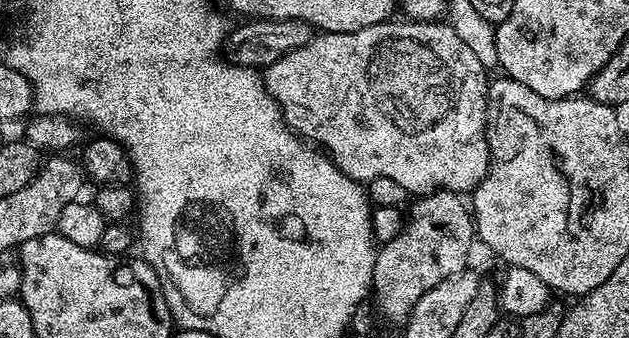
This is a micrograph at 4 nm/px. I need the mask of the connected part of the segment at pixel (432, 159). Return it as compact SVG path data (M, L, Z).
M388 19L377 23L373 27L365 27L361 31L349 31L348 33L324 33L316 32L305 47L297 47L295 51L289 51L281 59L277 59L272 65L266 66L265 80L267 89L273 95L273 99L279 104L279 110L287 125L294 132L314 143L322 152L330 157L331 162L343 173L349 175L354 181L366 183L384 177L394 179L401 183L409 195L422 195L433 193L436 189L447 189L451 193L467 195L474 191L485 179L487 168L491 166L491 152L487 146L487 87L489 84L488 70L484 69L481 62L468 44L457 35L457 31L449 23L437 21L412 21L410 19Z

